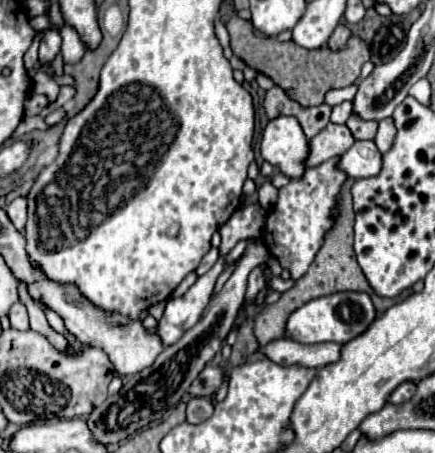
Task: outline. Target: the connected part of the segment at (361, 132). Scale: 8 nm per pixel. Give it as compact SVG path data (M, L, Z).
M351 115L347 121L347 127L351 133L355 133L355 139L373 139L377 133L377 121L363 121L359 115Z

